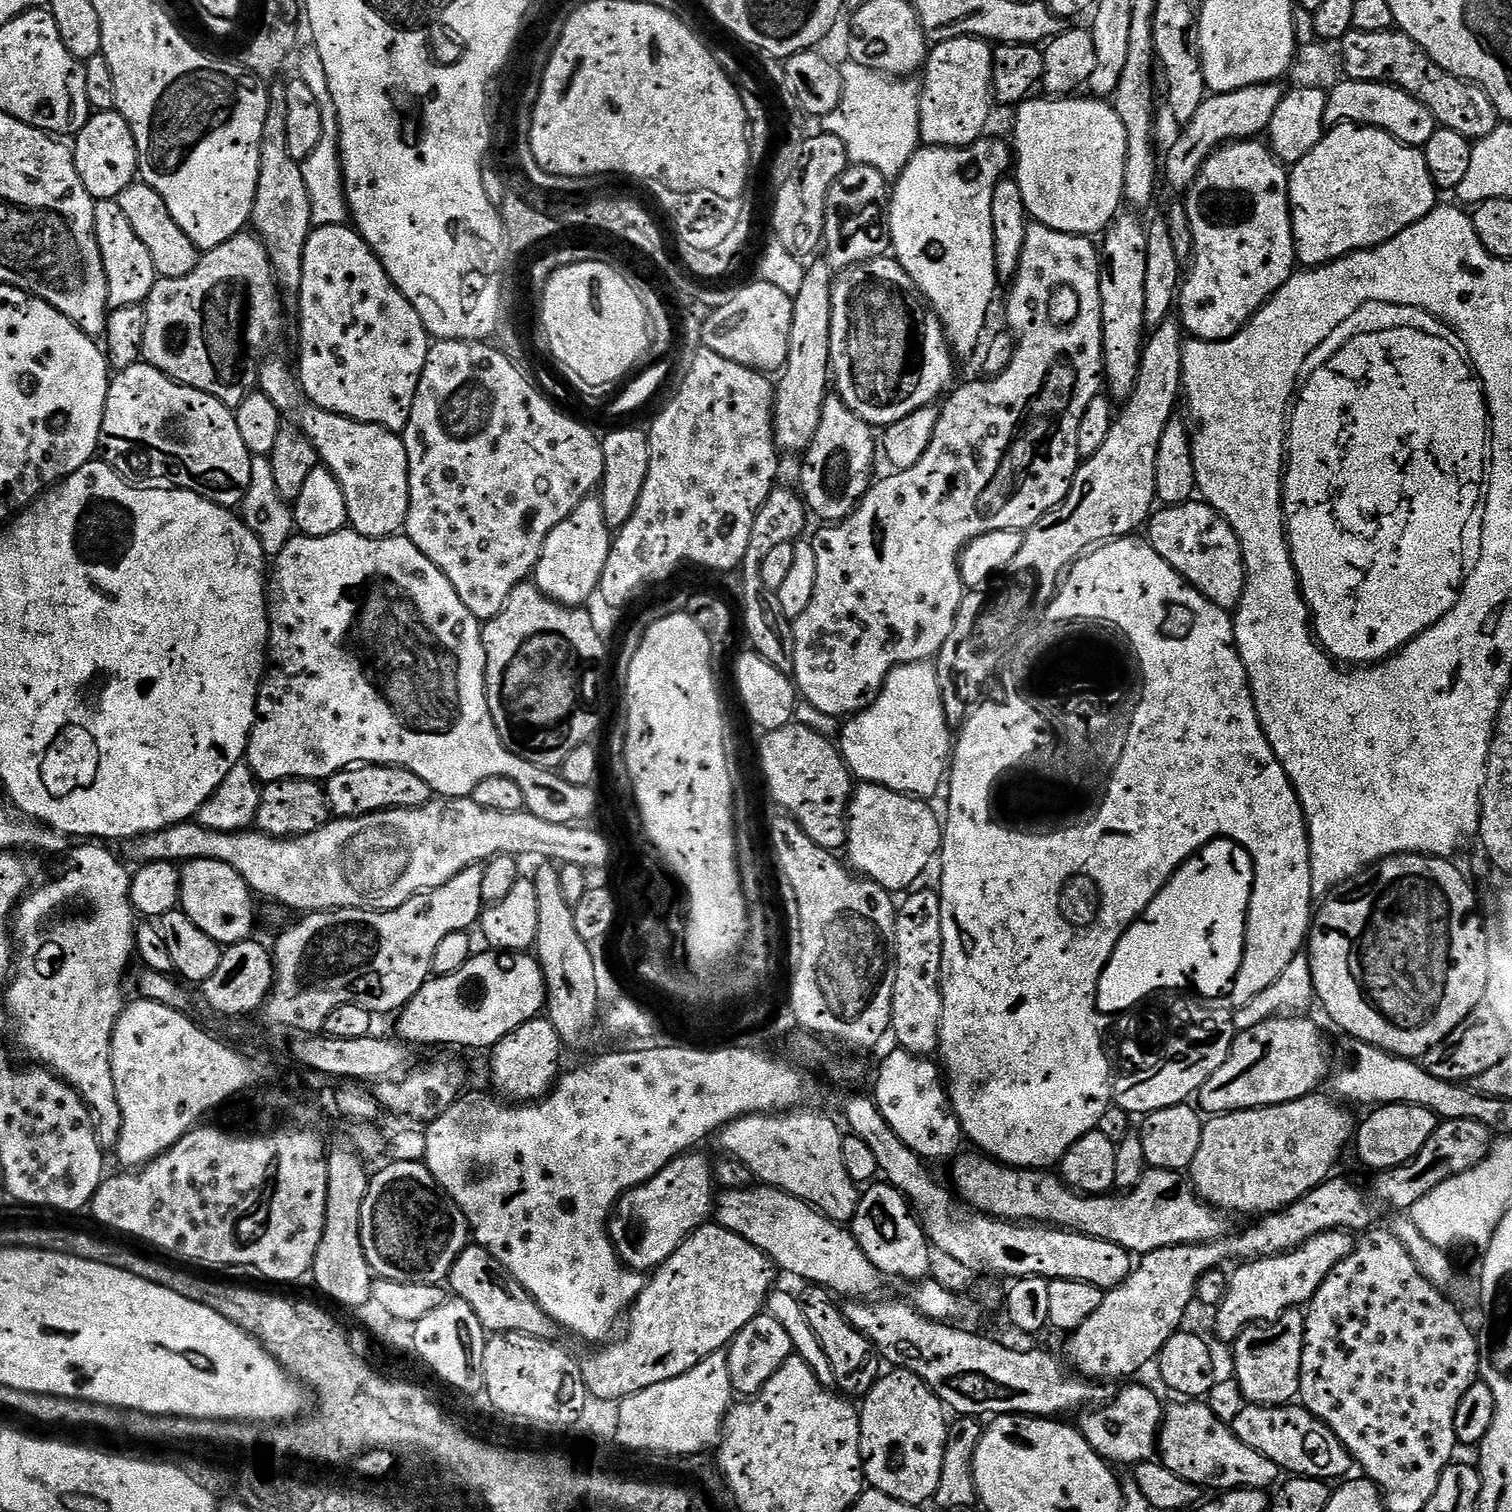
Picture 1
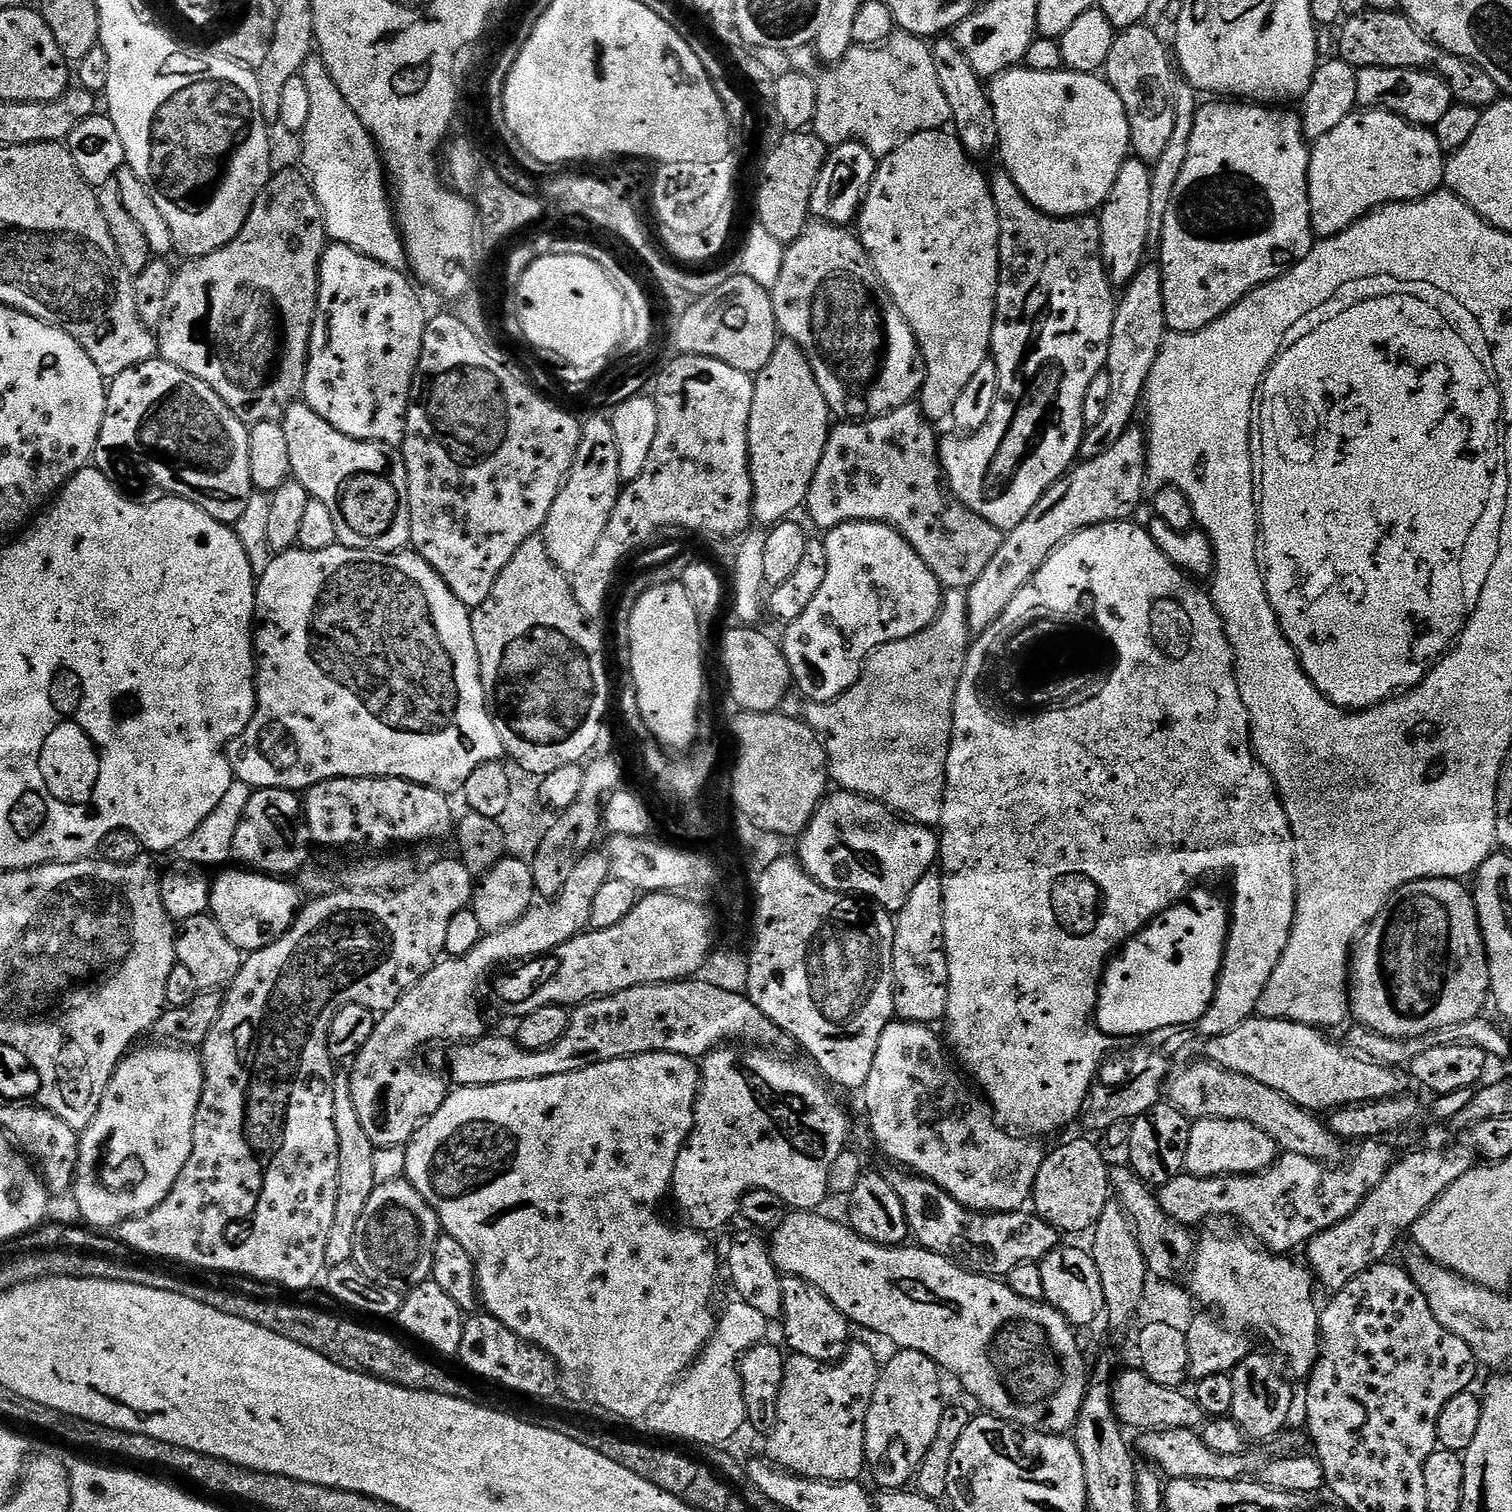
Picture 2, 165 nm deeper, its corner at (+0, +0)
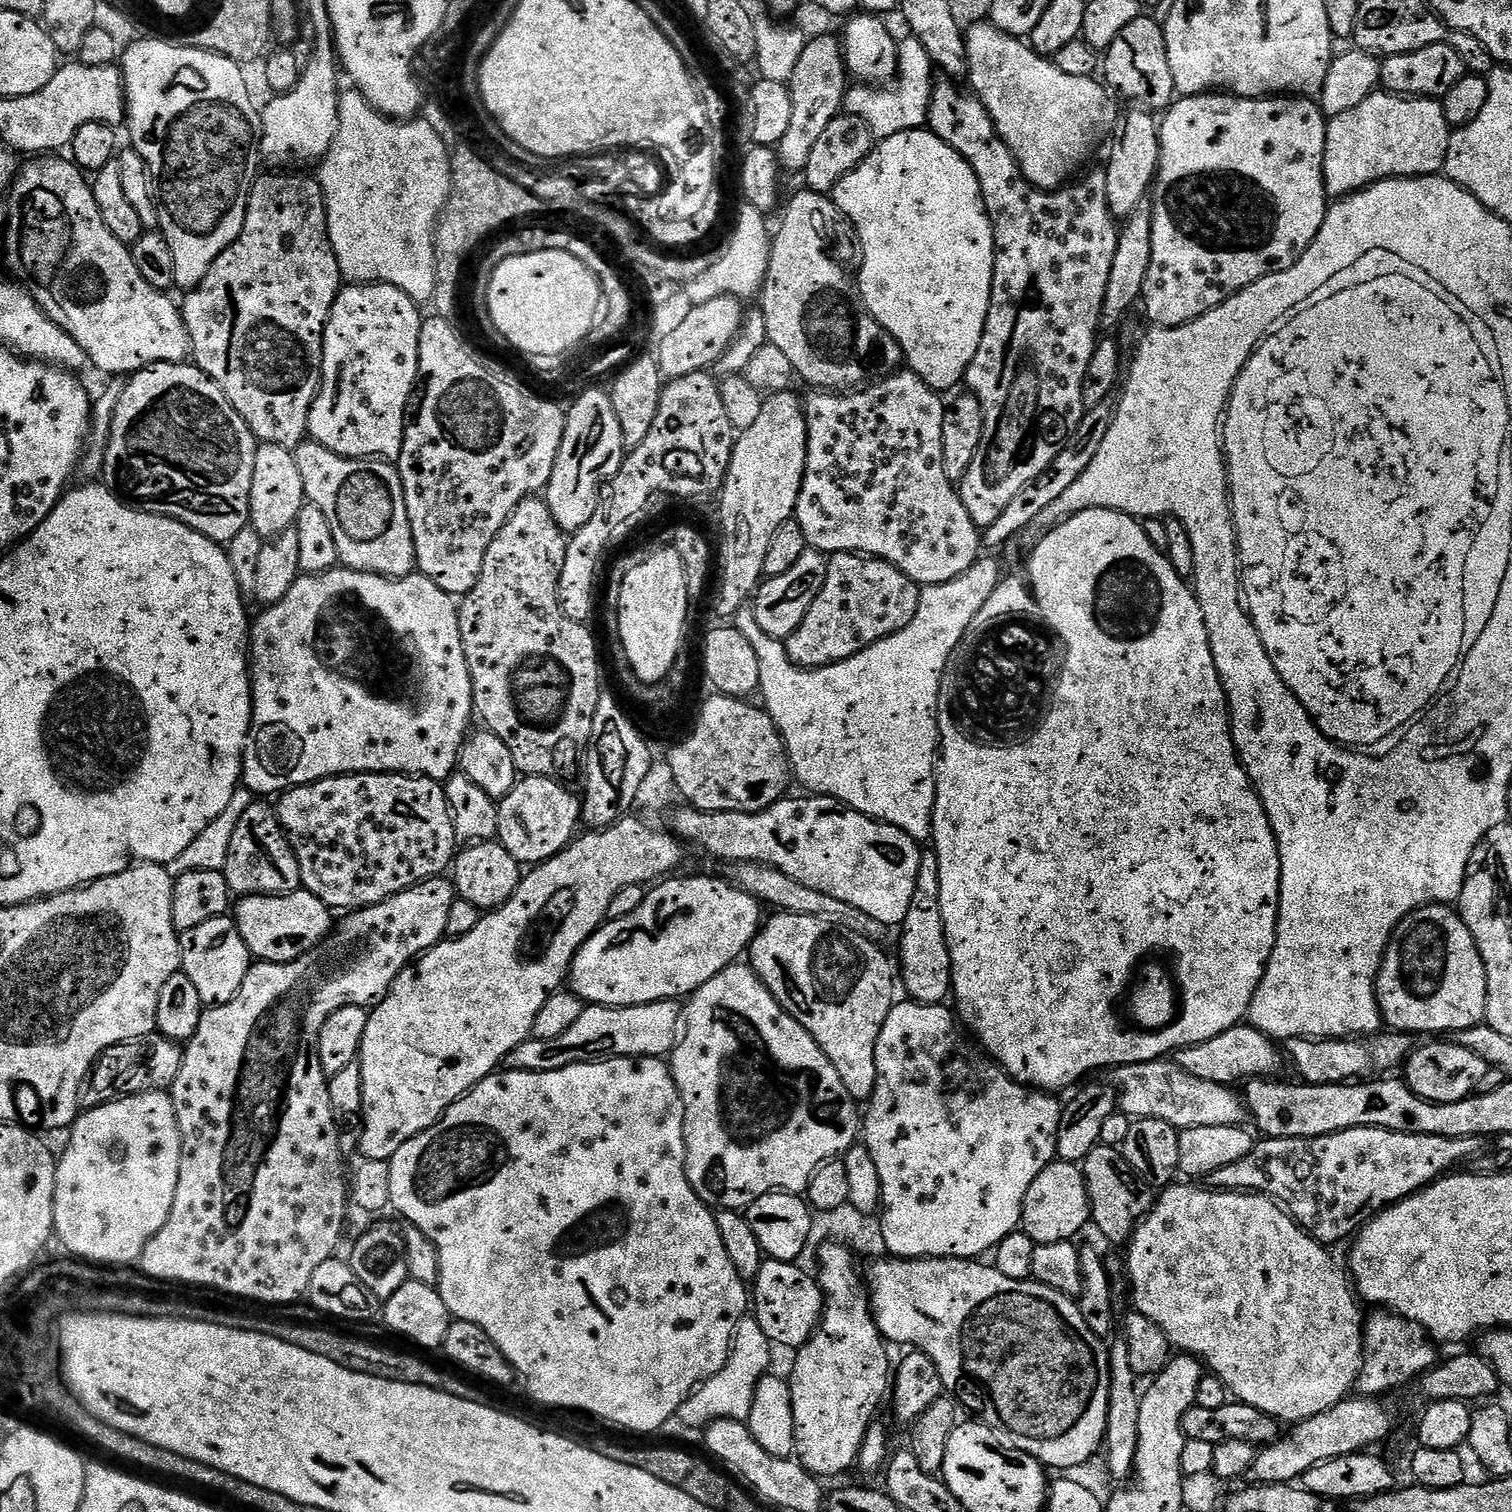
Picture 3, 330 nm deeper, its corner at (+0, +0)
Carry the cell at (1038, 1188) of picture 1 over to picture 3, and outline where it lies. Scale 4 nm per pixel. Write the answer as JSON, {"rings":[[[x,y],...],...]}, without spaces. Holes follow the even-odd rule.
{"rings":[[[1351,1128],[1318,1138],[1264,1138],[1253,1143],[1246,1158],[1238,1158],[1238,1162],[1230,1162],[1230,1166],[1222,1166],[1222,1170],[1211,1172],[1206,1184],[1212,1190],[1257,1192],[1259,1196],[1268,1196],[1319,1244],[1333,1246],[1339,1240],[1347,1241],[1385,1208],[1407,1200],[1429,1184],[1447,1177],[1451,1168],[1467,1160],[1475,1161],[1485,1151],[1484,1144],[1486,1148],[1483,1136],[1446,1138],[1438,1134],[1391,1132],[1385,1128]]]}

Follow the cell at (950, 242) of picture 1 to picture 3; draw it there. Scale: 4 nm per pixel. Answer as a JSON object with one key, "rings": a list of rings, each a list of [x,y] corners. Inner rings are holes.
{"rings":[[[927,127],[910,129],[879,141],[870,155],[854,171],[840,179],[838,186],[830,194],[830,199],[836,205],[837,213],[841,217],[845,216],[856,227],[856,236],[860,239],[861,250],[864,251],[864,265],[860,268],[860,284],[858,280],[860,303],[887,332],[892,333],[893,338],[902,346],[907,367],[915,376],[920,376],[922,382],[926,382],[926,386],[930,386],[938,393],[951,393],[953,391],[951,388],[963,381],[970,362],[974,362],[974,354],[978,354],[978,346],[982,346],[986,314],[990,310],[990,294],[996,261],[996,239],[992,233],[992,223],[984,205],[982,190],[978,186],[978,178],[970,162],[966,162],[966,158],[962,158],[958,150],[951,148],[945,140],[935,136]]]}

